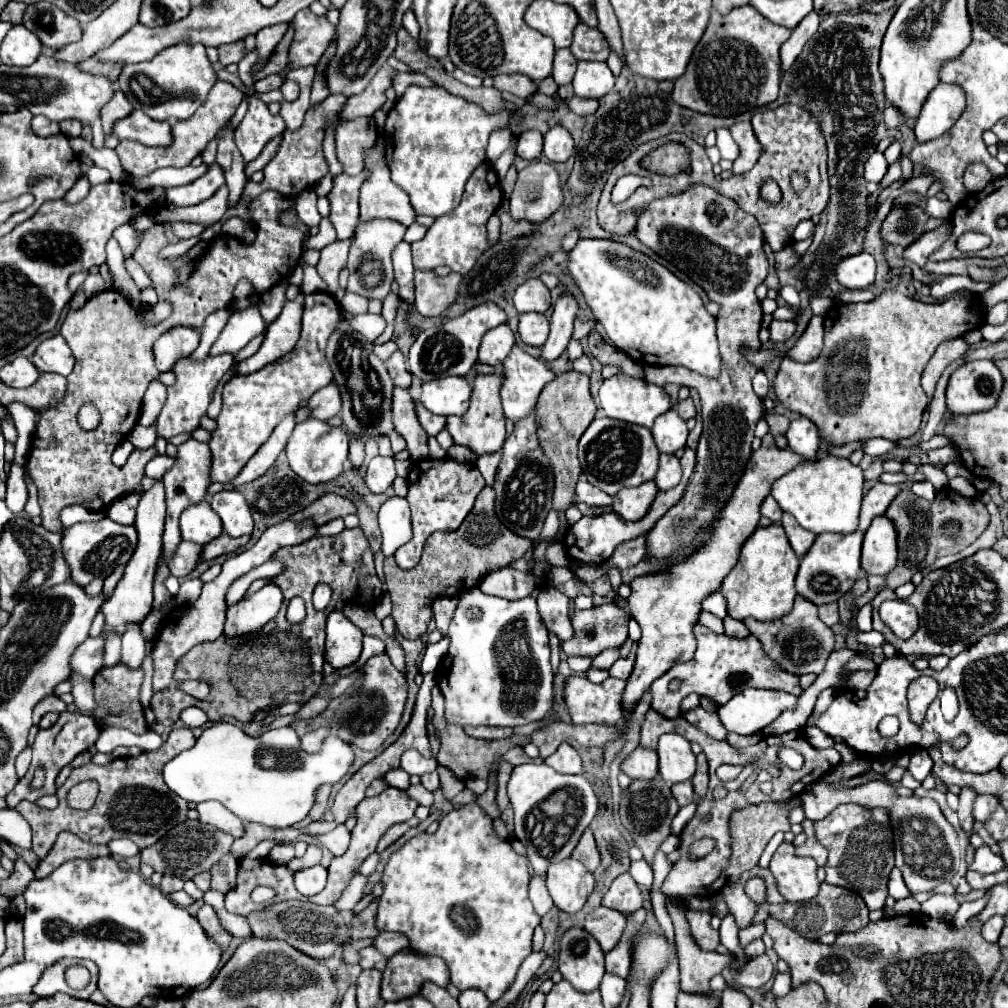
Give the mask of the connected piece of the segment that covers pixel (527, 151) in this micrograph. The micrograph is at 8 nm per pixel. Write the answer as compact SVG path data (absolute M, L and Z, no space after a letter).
M524 131L518 137L518 145L516 145L516 155L520 155L522 159L534 161L542 155L542 133L540 131Z

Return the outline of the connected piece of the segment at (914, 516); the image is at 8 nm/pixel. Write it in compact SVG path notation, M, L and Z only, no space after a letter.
M904 487L888 507L886 515L892 517L898 529L898 565L892 573L886 575L886 587L890 589L908 583L914 573L932 565L938 557L958 553L968 547L978 539L978 535L988 527L990 521L988 509L978 497L960 497L948 487L938 491L932 503L918 499L908 487Z

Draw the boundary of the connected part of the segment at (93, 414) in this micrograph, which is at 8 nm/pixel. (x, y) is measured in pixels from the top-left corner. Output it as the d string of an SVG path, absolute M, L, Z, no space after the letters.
M84 405L78 413L78 421L80 421L82 429L94 429L100 423L100 415L92 405Z

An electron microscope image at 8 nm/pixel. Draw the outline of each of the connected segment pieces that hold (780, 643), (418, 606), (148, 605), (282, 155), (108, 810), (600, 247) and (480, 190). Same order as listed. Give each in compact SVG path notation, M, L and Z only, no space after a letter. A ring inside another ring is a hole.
M800 595L796 597L794 609L786 617L776 621L756 621L754 617L746 617L744 625L762 643L766 655L772 657L780 665L780 669L794 673L796 677L804 673L820 675L830 653L834 651L834 631L820 621L818 607Z
M484 487L482 493L476 497L472 511L466 515L464 523L456 531L432 533L428 537L424 555L416 567L406 571L396 565L394 557L384 559L384 581L394 603L392 617L396 621L398 635L410 641L420 639L432 619L432 601L436 597L458 597L478 587L488 569L510 567L532 547L534 541L512 533L498 521L494 513L494 489Z
M158 481L150 491L144 491L144 495L140 497L138 511L136 511L136 523L134 523L134 527L138 531L136 551L132 553L130 561L126 563L124 575L118 581L112 597L108 601L104 601L104 605L102 605L102 613L106 617L108 629L122 633L126 623L142 623L152 609L152 581L154 581L154 571L156 571L156 563L160 557L160 549L162 549L160 537L164 531L164 515L166 515L164 485L162 485L162 481Z
M328 95L322 103L318 105L312 105L306 115L304 115L304 123L300 129L296 131L290 131L286 129L282 133L282 143L278 147L278 153L270 159L270 163L264 167L264 179L260 183L254 183L254 181L246 181L244 185L244 191L238 199L238 203L242 201L254 201L260 193L272 189L272 191L278 191L282 193L284 197L296 197L300 191L316 185L326 173L328 173L328 163L324 159L324 153L322 153L322 139L324 139L324 123L328 119L334 119L336 121L336 115L340 113L340 105L344 105L346 97L344 95Z
M174 727L158 751L142 753L140 757L114 759L110 765L88 763L88 765L72 769L66 783L56 791L60 805L52 811L38 807L36 803L30 803L30 801L20 801L16 811L20 811L28 819L28 823L32 825L32 833L34 833L32 849L34 849L34 853L42 859L50 851L50 847L54 845L56 835L60 831L72 831L82 841L104 843L104 845L110 839L128 837L140 849L150 847L156 841L160 841L174 825L186 821L186 813L188 813L188 803L182 797L178 797L176 793L172 793L168 789L168 785L162 781L162 767L170 759L174 759L178 753L190 749L194 743L196 743L196 737L192 735L192 731L188 727ZM84 779L98 781L100 793L98 793L98 799L96 799L92 809L78 811L78 809L68 807L66 795L68 795L70 787L78 785ZM122 807L124 807L124 811L122 811Z
M582 239L572 249L570 259L570 275L576 279L588 307L594 311L598 323L604 325L610 341L628 353L640 365L682 365L704 377L718 377L722 359L718 351L716 339L716 319L704 309L700 295L684 281L680 281L674 273L670 273L664 265L656 263L644 253L638 253L616 241L590 241Z
M480 163L466 183L460 205L452 213L438 217L432 223L432 227L426 231L424 239L412 243L414 267L422 269L422 271L430 271L438 265L446 265L452 271L466 275L474 267L474 263L480 259L480 255L488 249L486 223L498 209L500 201L502 201L502 191L498 187L496 173L492 171L492 167L488 163Z

